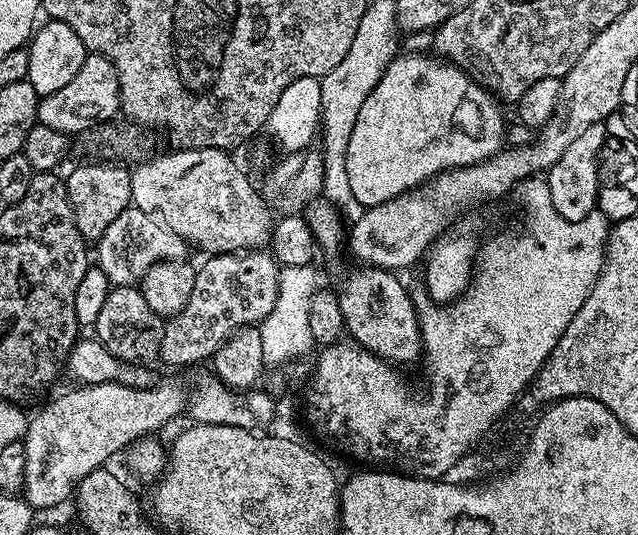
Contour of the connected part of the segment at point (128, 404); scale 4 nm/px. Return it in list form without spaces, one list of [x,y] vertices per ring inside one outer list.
[[[103,382],[97,386],[83,384],[60,394],[45,410],[32,414],[28,423],[28,433],[24,447],[28,463],[24,469],[24,490],[26,501],[37,511],[48,510],[51,506],[60,506],[71,499],[76,492],[76,485],[90,472],[101,469],[116,453],[127,451],[128,447],[139,438],[153,435],[156,430],[172,422],[186,410],[186,390],[176,382],[153,384],[146,388],[123,386],[117,382]]]

